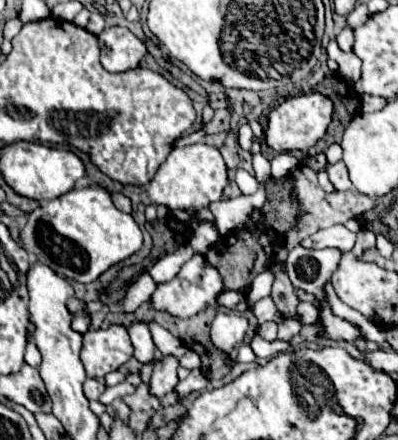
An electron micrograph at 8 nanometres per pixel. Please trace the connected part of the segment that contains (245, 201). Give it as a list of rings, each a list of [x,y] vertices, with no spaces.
[[[259,189],[255,195],[239,195],[237,199],[221,199],[215,203],[209,203],[209,211],[215,217],[215,223],[219,227],[219,233],[227,237],[227,233],[235,233],[235,229],[243,229],[247,223],[251,211],[261,209],[265,203],[265,191]]]

